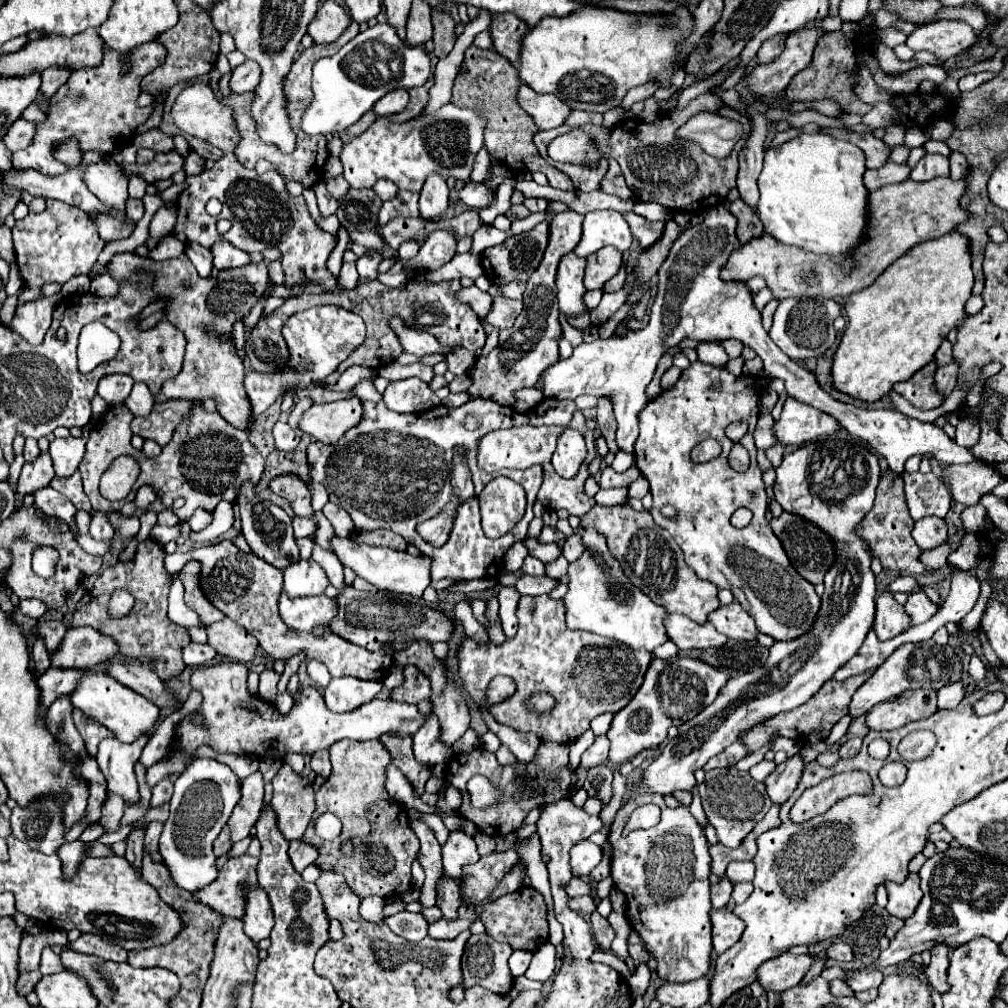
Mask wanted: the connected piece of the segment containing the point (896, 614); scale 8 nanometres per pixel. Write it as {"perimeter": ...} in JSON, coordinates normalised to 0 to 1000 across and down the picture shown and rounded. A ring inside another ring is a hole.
{"perimeter":[[[874,588],[868,592],[868,616],[866,616],[866,626],[868,630],[878,636],[886,634],[888,630],[900,626],[904,620],[902,610],[898,604],[886,594],[884,588]]]}

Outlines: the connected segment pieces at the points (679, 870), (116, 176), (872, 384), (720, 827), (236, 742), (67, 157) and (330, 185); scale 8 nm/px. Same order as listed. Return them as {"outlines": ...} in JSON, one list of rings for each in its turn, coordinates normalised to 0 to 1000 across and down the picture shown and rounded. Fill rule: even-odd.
{"outlines":[[[[646,789],[644,795],[626,795],[612,805],[604,836],[608,880],[620,888],[620,910],[638,932],[640,941],[652,951],[654,971],[682,975],[699,969],[705,959],[707,938],[703,914],[705,848],[697,820],[684,805],[664,803],[656,789]],[[640,797],[656,803],[656,814],[646,822],[630,822],[618,828],[624,809]]],[[[114,158],[98,160],[94,164],[86,164],[82,172],[84,184],[96,193],[102,201],[112,205],[112,215],[124,215],[124,197],[126,191],[126,176],[122,176]]],[[[939,231],[934,237],[924,237],[914,243],[908,243],[902,251],[892,255],[884,265],[880,265],[860,287],[842,293],[838,301],[840,324],[834,334],[834,340],[826,352],[824,374],[826,384],[858,400],[872,398],[884,388],[892,378],[900,378],[916,362],[926,358],[928,348],[943,326],[949,326],[949,320],[957,314],[957,301],[963,295],[965,287],[965,269],[961,239],[957,233]]],[[[729,761],[703,765],[699,777],[693,779],[693,789],[701,814],[705,814],[705,818],[709,820],[713,834],[725,842],[733,840],[741,826],[745,826],[745,822],[751,818],[751,814],[755,814],[759,807],[765,803],[759,779],[751,777],[741,765],[733,765]]],[[[224,657],[209,662],[197,662],[189,670],[189,684],[195,684],[201,689],[201,697],[195,701],[195,709],[199,709],[201,719],[191,719],[188,711],[184,711],[174,721],[172,741],[182,743],[184,749],[191,749],[199,739],[207,739],[215,747],[245,747],[281,753],[287,747],[311,749],[318,743],[326,743],[336,733],[370,733],[382,727],[412,729],[420,719],[420,711],[416,709],[412,699],[402,699],[394,695],[364,695],[364,699],[356,699],[348,707],[332,707],[324,703],[320,689],[313,682],[301,682],[293,689],[291,701],[287,707],[277,707],[275,701],[267,695],[261,695],[255,689],[249,689],[245,684],[247,665],[241,658]]],[[[68,136],[66,140],[55,144],[55,158],[63,160],[66,168],[76,168],[82,160],[82,150],[78,148],[78,140],[74,140],[74,136]]],[[[330,176],[330,178],[324,178],[322,180],[322,186],[324,186],[324,189],[332,195],[332,197],[338,197],[344,189],[346,189],[346,182],[342,180],[342,176]]]]}

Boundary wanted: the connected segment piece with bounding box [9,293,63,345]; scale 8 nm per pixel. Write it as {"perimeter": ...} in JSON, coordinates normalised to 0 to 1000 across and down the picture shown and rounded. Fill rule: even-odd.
{"perimeter":[[[55,291],[51,295],[37,295],[35,299],[17,303],[17,311],[9,324],[31,342],[39,342],[51,322],[51,311],[61,295],[61,291]]]}

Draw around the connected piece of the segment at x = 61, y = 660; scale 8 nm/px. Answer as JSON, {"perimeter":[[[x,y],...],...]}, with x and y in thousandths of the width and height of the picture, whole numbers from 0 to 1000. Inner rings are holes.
{"perimeter":[[[74,622],[63,632],[63,640],[55,648],[49,648],[51,662],[54,663],[90,663],[102,652],[116,650],[116,638],[110,632],[100,630],[90,622]]]}

